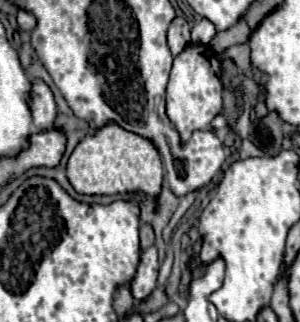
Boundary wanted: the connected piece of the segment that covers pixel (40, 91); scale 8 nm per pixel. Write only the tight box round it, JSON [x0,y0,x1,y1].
[30,78,56,130]

